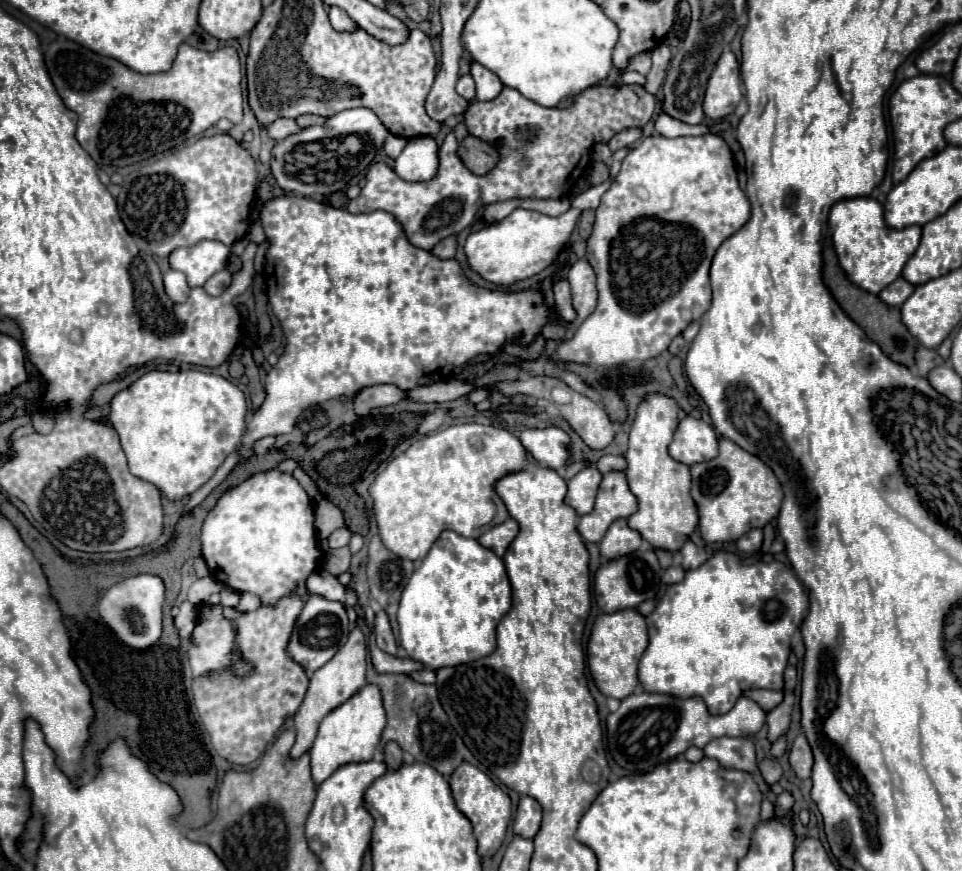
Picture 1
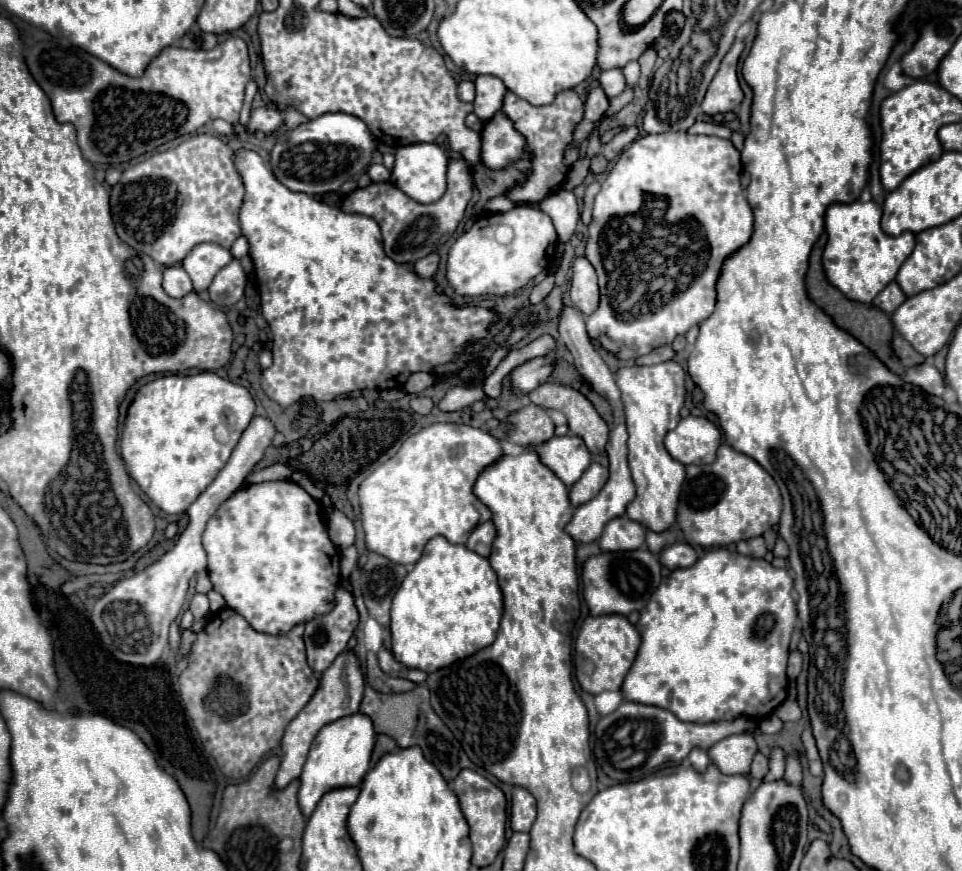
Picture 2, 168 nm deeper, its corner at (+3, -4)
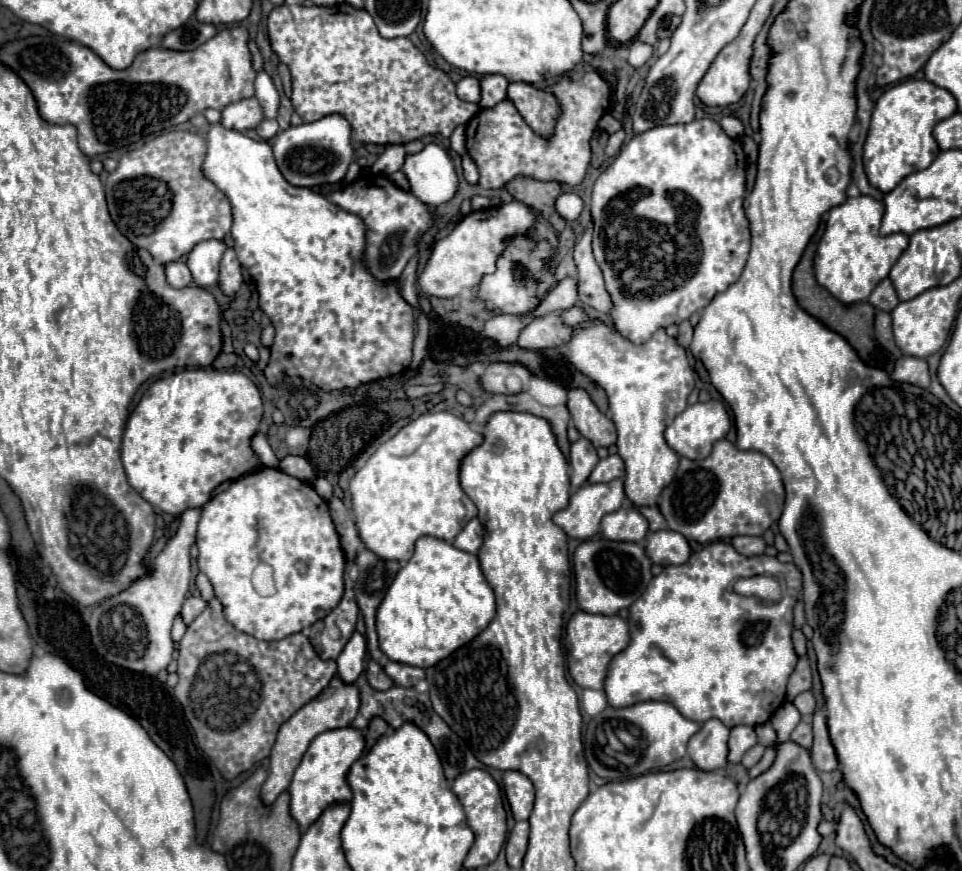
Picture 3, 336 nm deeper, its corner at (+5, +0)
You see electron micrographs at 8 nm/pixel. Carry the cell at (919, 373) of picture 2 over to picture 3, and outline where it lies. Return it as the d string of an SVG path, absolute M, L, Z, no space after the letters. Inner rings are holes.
M902 356L896 362L892 378L898 382L910 382L910 384L920 386L920 388L930 386L930 372L928 372L926 360L914 358L914 356Z

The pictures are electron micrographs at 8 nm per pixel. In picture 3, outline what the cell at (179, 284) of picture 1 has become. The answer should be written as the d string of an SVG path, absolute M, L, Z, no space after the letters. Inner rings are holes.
M170 262L166 264L166 278L172 288L186 288L192 284L192 274L184 262Z

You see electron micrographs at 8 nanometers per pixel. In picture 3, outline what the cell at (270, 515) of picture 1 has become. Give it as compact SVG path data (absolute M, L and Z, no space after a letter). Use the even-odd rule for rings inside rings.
M260 468L258 472L250 472L246 476L240 476L238 480L232 482L232 486L228 490L224 490L222 494L218 494L214 500L206 502L202 506L202 518L200 518L200 524L198 524L198 536L196 536L196 546L200 550L200 556L198 556L198 566L200 566L200 572L204 572L208 576L208 580L212 582L214 586L214 594L216 598L222 602L224 606L224 616L230 624L234 624L240 632L246 632L250 636L256 636L258 640L282 640L290 634L296 634L296 632L302 632L304 628L312 626L316 620L322 620L342 598L344 594L344 552L342 552L342 546L340 546L340 540L338 540L338 534L334 530L334 524L332 524L332 518L330 518L330 512L328 512L328 502L324 498L320 498L316 494L316 490L298 480L298 478L292 478L288 474L284 474L282 470L276 470L276 468ZM264 562L268 564L272 570L274 570L274 576L276 576L276 592L272 596L260 596L254 586L252 586L252 574L254 574L254 568Z

